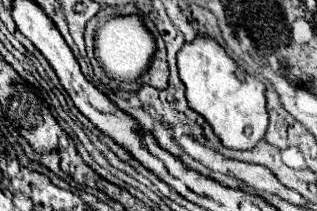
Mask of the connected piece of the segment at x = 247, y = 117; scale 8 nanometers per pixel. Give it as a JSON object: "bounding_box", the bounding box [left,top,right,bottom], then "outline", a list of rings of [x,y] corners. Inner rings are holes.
{"bounding_box":[178,37,268,149],"outline":[[[198,37],[192,43],[184,43],[178,53],[178,73],[186,85],[188,105],[212,125],[224,147],[252,149],[264,139],[268,129],[266,85],[250,77],[212,37]]]}

